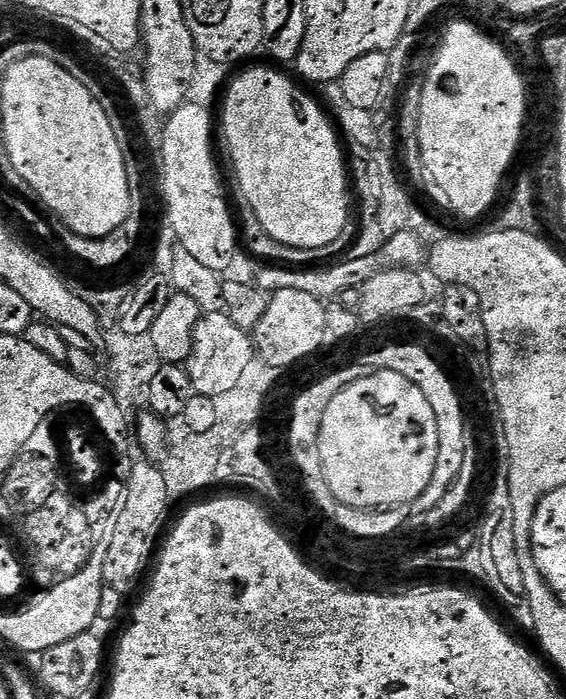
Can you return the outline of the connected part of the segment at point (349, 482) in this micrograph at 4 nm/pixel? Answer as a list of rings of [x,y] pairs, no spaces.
[[[373,371],[371,375],[346,386],[330,402],[330,406],[326,406],[326,414],[322,414],[320,453],[322,454],[324,483],[331,499],[335,500],[337,505],[365,510],[387,510],[401,506],[412,506],[415,505],[417,498],[424,493],[426,486],[430,486],[430,478],[434,478],[434,462],[438,459],[438,422],[434,422],[434,410],[430,410],[430,402],[426,402],[426,394],[422,394],[422,390],[418,390],[418,386],[414,386],[414,382],[402,378],[402,374]]]

